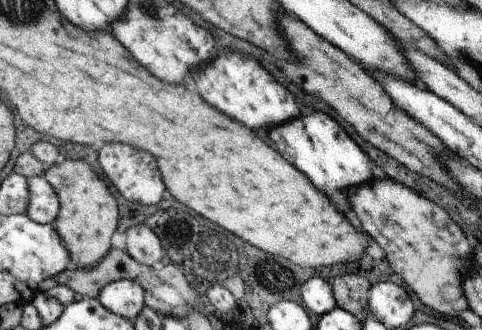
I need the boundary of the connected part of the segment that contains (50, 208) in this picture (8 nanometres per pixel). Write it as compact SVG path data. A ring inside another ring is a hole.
M44 175L30 177L29 206L26 214L38 224L53 224L60 214L60 201L53 185L45 179Z

